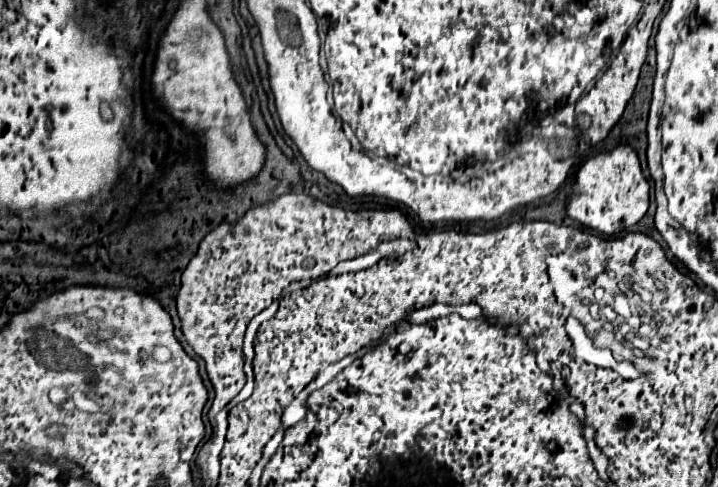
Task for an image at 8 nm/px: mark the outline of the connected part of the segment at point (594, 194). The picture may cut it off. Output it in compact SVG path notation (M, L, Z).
M621 145L609 153L601 153L589 159L573 187L567 203L567 215L579 221L583 227L605 235L619 235L627 227L635 225L649 209L649 181L645 179L637 153L629 145Z

